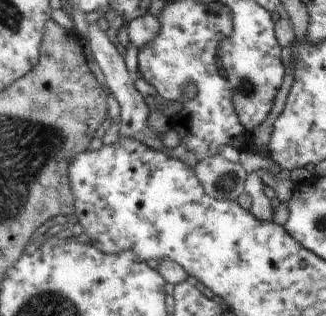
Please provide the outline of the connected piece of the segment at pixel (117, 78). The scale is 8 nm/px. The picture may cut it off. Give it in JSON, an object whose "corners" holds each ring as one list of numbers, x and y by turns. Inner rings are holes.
{"corners":[[97,21,88,23,87,39,89,41,89,47,92,49,94,60,97,61,99,67,101,67,100,71,104,74,103,81,105,81,107,89,109,89,110,93,113,95,113,99,120,105,120,139,137,140,155,150,160,148,159,151,166,152,167,150,165,150,162,139,154,139,157,133,152,132,147,127,146,121,149,110,148,106,145,104,145,100,143,100,143,97,137,88,135,88,134,75,129,73,124,59,117,52,115,45,109,40,107,32,99,27]]}

